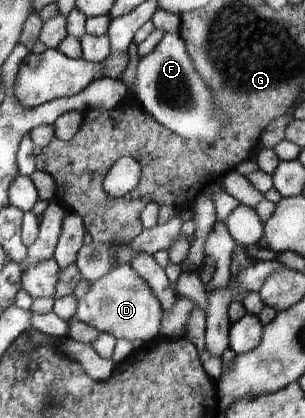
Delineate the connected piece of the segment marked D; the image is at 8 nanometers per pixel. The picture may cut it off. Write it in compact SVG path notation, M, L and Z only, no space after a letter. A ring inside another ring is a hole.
M116 263L103 279L90 283L91 289L79 301L78 318L101 332L109 332L120 339L156 338L162 322L161 301L132 263Z

